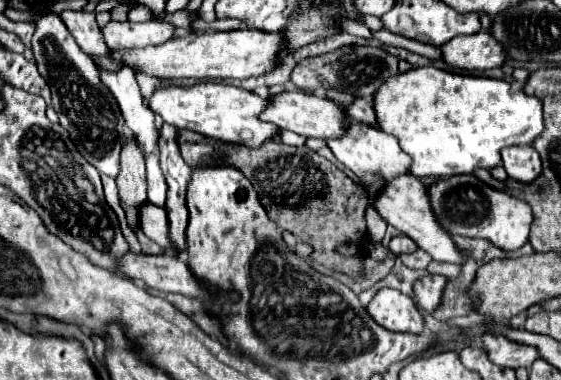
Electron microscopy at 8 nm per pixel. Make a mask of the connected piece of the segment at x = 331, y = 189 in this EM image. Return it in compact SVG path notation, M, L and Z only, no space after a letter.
M179 132L177 142L179 142L179 148L181 148L183 160L191 168L205 168L205 166L233 166L233 168L239 168L251 180L253 188L257 190L257 194L263 202L263 208L267 210L267 216L279 228L295 234L299 242L309 244L313 248L313 252L309 254L309 258L313 262L323 264L329 270L343 272L343 274L351 276L353 280L357 280L365 274L365 266L363 266L365 260L357 260L357 256L339 254L337 248L341 244L359 246L367 240L367 228L365 228L365 218L363 218L363 212L365 212L365 206L367 206L367 194L347 174L343 174L339 168L335 168L329 160L325 160L317 152L309 150L307 146L295 148L295 146L287 146L279 140L267 142L259 150L251 150L251 148L245 148L241 144L227 144L223 140L211 140L209 136L199 136L199 132Z

